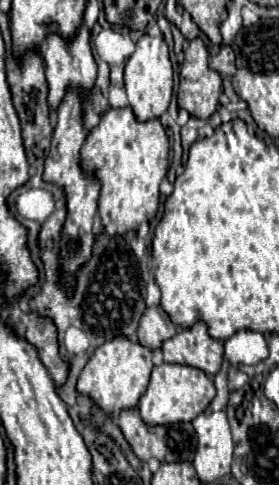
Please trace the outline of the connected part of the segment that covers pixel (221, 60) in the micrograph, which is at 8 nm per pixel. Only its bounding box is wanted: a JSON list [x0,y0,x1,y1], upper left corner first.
[210,45,236,75]

